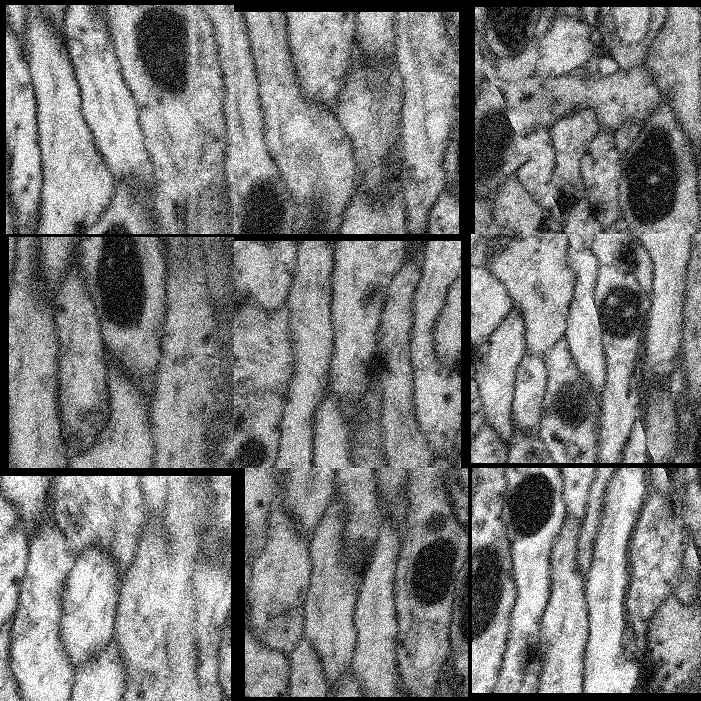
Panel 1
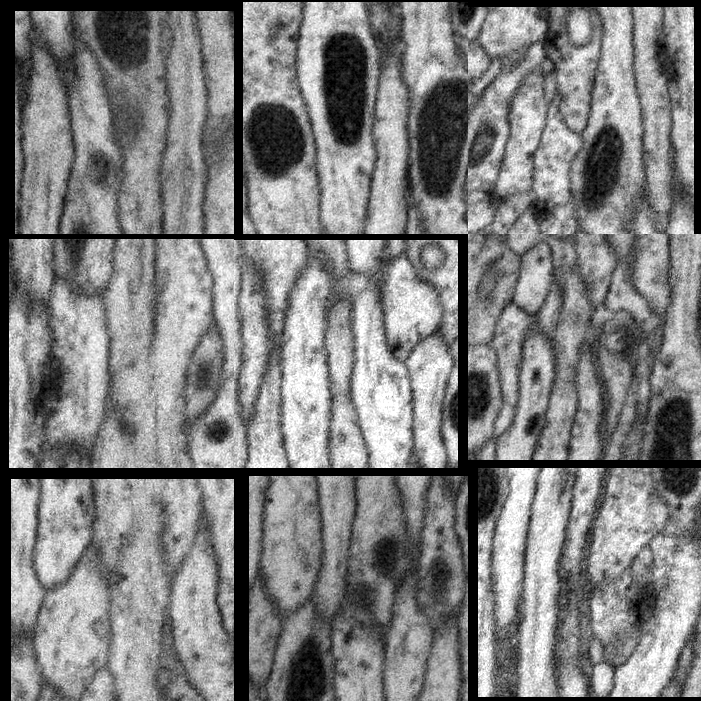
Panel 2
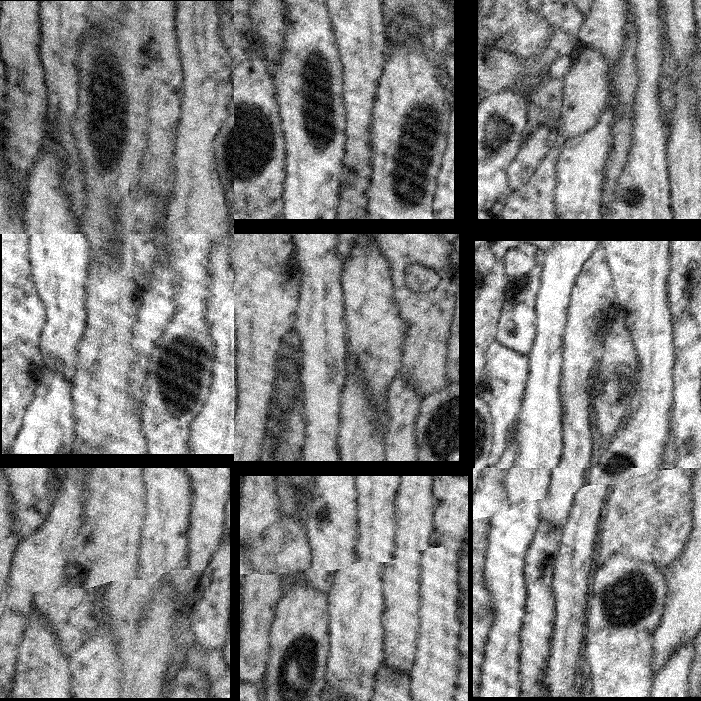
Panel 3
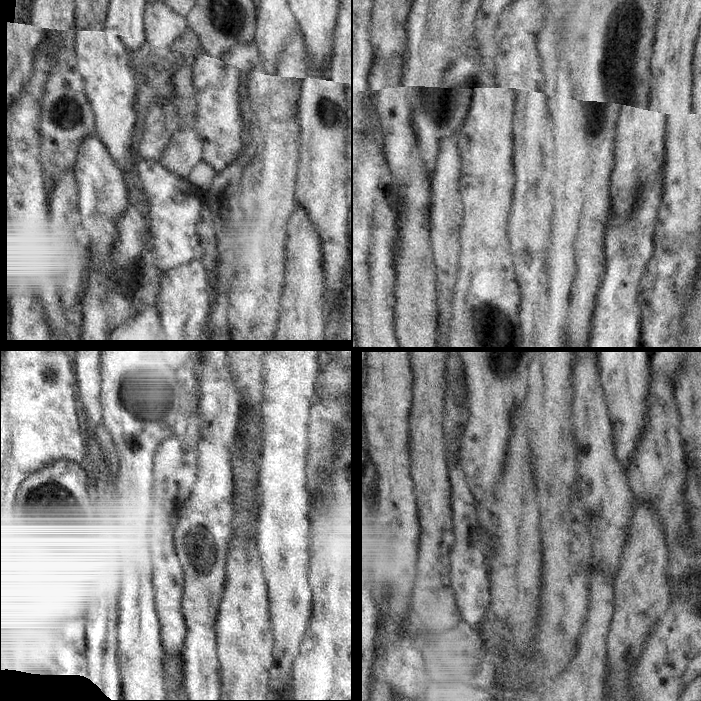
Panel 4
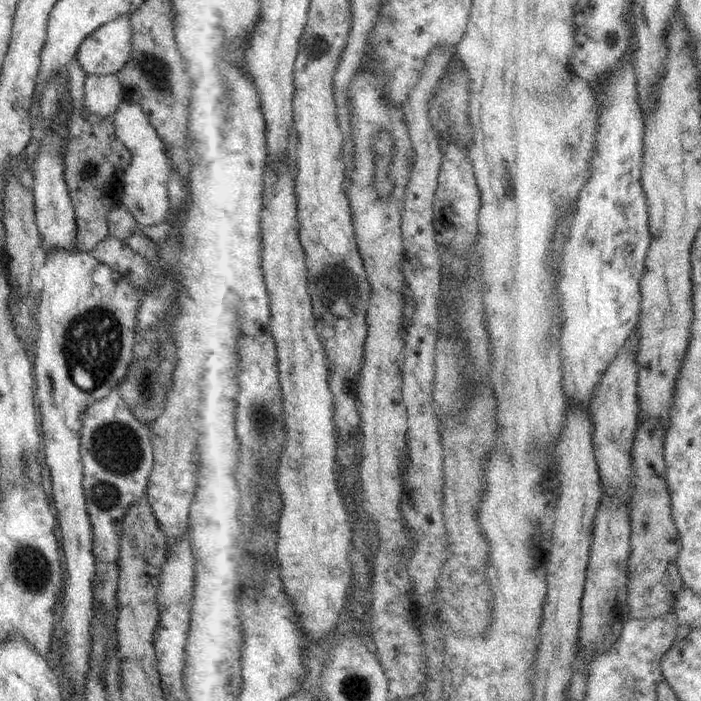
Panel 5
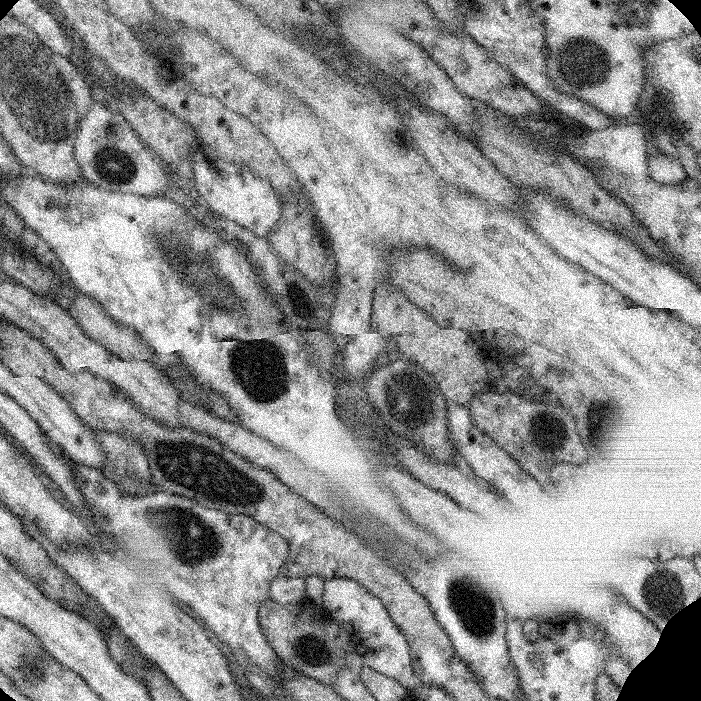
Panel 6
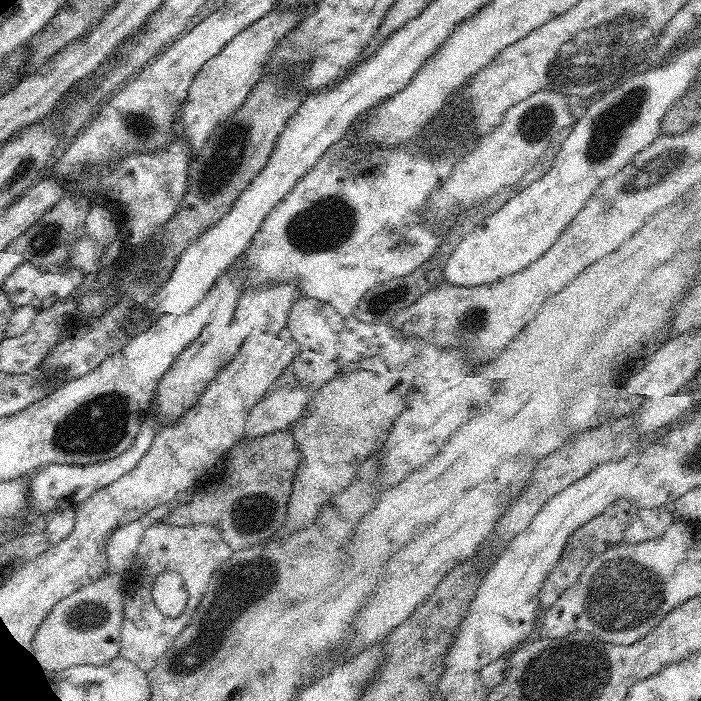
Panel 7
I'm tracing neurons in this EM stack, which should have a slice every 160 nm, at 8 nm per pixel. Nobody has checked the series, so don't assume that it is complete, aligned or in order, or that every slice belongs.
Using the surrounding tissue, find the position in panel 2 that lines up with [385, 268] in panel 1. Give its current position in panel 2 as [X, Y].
[332, 246]

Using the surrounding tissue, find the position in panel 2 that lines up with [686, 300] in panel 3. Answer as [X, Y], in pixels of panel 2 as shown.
[692, 250]

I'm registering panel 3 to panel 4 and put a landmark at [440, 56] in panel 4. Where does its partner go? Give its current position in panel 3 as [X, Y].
[266, 100]

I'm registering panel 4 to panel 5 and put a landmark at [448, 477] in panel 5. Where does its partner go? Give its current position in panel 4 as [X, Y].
[488, 422]

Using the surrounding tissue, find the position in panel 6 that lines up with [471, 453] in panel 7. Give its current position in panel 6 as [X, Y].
[452, 226]

